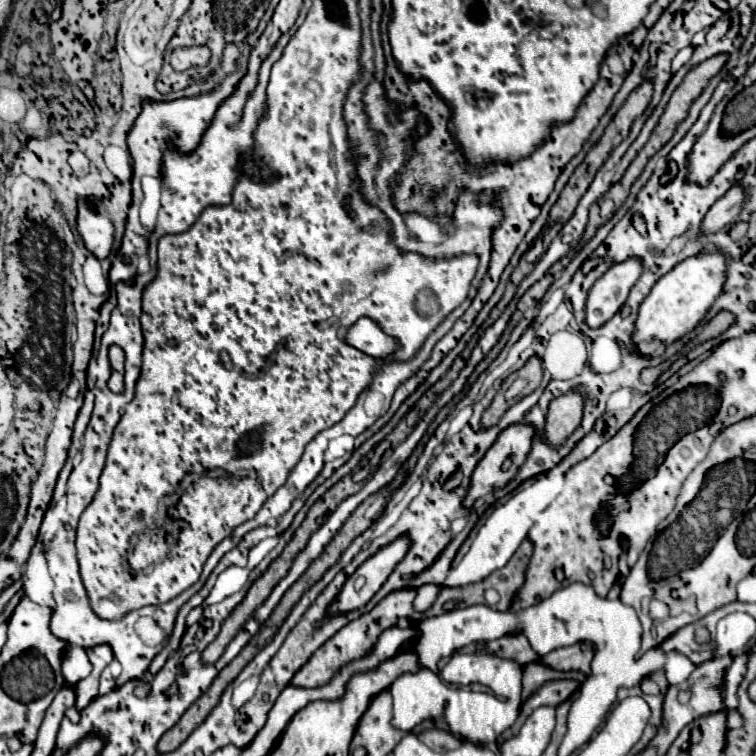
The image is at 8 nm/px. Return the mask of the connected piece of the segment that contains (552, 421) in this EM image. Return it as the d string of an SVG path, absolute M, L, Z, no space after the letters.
M568 392L552 400L546 414L546 426L544 426L544 440L550 446L558 448L580 426L582 404L584 402L578 392Z

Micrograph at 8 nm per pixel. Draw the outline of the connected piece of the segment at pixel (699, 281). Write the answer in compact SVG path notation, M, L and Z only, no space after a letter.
M704 252L700 256L686 258L684 262L674 266L654 284L654 288L638 310L638 318L632 332L634 350L646 358L662 356L670 344L692 332L702 322L716 296L722 292L724 278L726 258L718 252Z

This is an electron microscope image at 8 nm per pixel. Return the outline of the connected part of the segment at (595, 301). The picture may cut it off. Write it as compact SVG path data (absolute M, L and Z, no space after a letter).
M632 258L620 264L612 264L608 272L596 280L588 292L586 302L586 324L590 328L600 328L622 308L630 288L640 278L640 272L642 264Z

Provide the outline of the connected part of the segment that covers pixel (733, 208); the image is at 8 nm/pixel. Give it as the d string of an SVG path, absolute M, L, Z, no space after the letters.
M732 186L704 216L700 224L702 234L716 234L722 230L726 224L730 224L738 214L744 204L744 190L742 186Z

